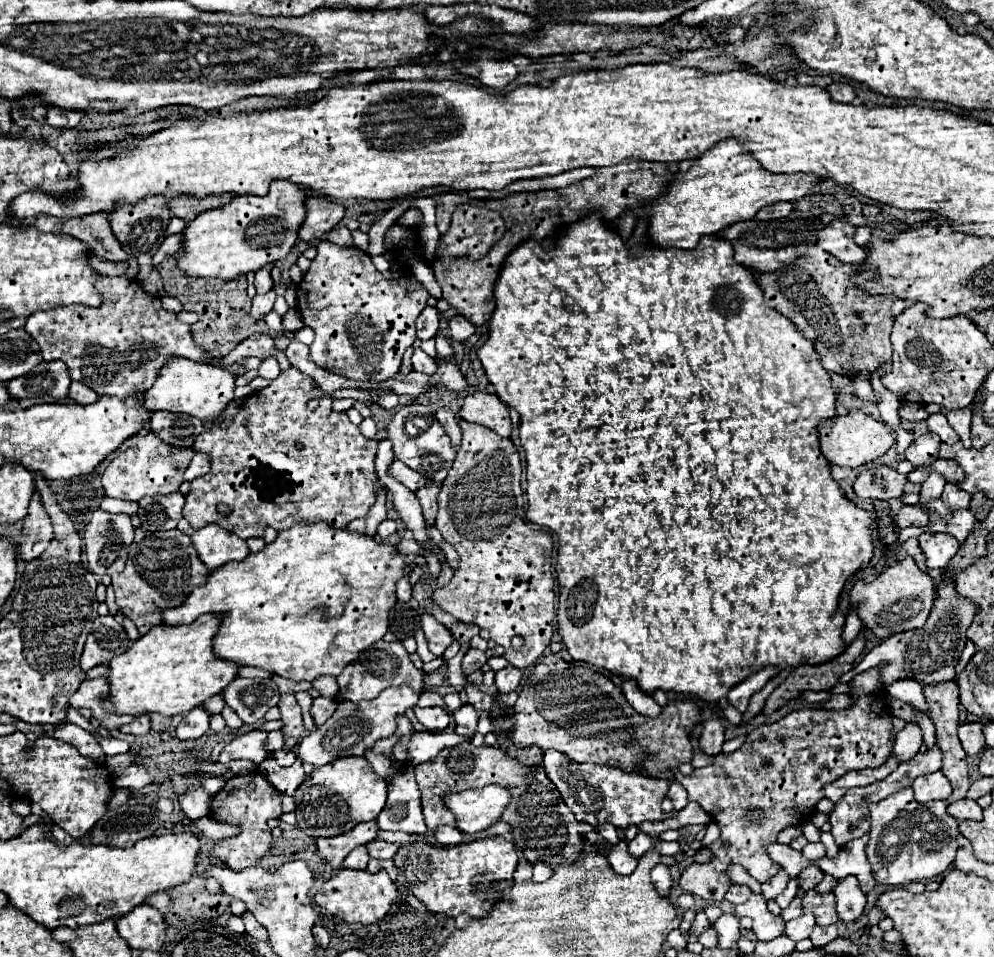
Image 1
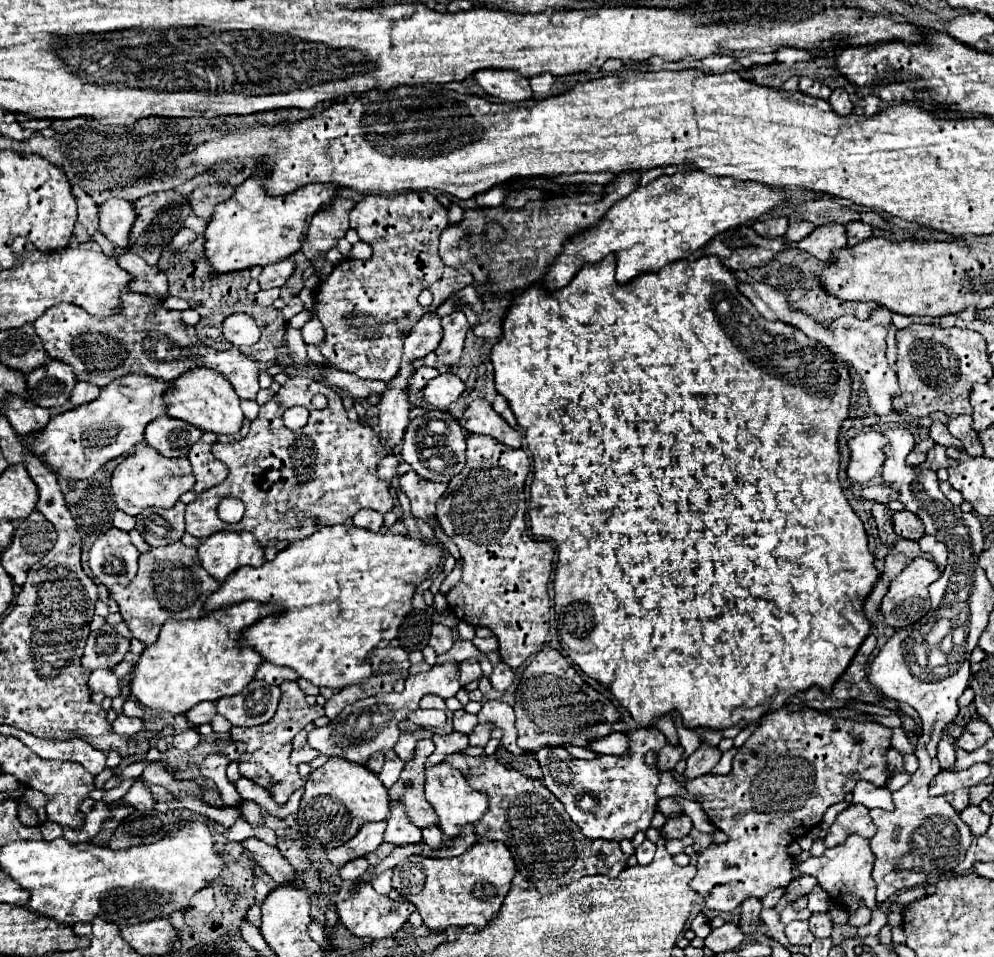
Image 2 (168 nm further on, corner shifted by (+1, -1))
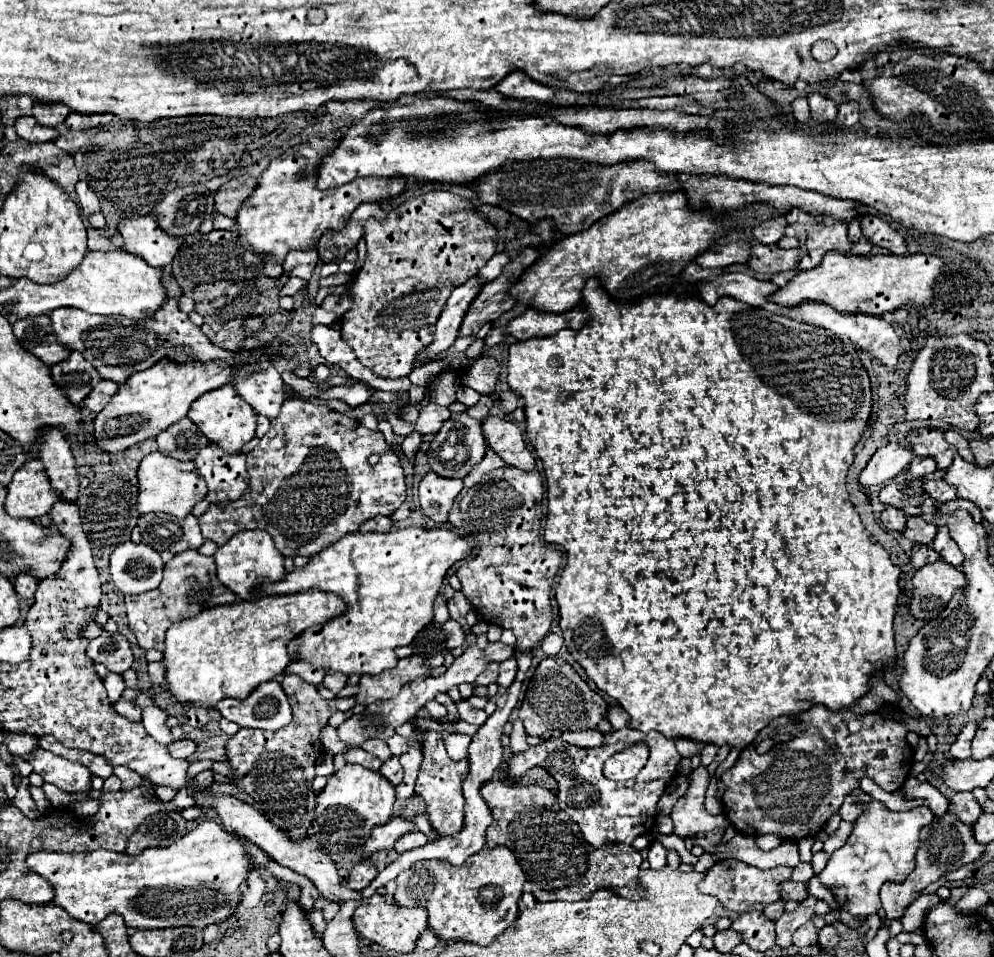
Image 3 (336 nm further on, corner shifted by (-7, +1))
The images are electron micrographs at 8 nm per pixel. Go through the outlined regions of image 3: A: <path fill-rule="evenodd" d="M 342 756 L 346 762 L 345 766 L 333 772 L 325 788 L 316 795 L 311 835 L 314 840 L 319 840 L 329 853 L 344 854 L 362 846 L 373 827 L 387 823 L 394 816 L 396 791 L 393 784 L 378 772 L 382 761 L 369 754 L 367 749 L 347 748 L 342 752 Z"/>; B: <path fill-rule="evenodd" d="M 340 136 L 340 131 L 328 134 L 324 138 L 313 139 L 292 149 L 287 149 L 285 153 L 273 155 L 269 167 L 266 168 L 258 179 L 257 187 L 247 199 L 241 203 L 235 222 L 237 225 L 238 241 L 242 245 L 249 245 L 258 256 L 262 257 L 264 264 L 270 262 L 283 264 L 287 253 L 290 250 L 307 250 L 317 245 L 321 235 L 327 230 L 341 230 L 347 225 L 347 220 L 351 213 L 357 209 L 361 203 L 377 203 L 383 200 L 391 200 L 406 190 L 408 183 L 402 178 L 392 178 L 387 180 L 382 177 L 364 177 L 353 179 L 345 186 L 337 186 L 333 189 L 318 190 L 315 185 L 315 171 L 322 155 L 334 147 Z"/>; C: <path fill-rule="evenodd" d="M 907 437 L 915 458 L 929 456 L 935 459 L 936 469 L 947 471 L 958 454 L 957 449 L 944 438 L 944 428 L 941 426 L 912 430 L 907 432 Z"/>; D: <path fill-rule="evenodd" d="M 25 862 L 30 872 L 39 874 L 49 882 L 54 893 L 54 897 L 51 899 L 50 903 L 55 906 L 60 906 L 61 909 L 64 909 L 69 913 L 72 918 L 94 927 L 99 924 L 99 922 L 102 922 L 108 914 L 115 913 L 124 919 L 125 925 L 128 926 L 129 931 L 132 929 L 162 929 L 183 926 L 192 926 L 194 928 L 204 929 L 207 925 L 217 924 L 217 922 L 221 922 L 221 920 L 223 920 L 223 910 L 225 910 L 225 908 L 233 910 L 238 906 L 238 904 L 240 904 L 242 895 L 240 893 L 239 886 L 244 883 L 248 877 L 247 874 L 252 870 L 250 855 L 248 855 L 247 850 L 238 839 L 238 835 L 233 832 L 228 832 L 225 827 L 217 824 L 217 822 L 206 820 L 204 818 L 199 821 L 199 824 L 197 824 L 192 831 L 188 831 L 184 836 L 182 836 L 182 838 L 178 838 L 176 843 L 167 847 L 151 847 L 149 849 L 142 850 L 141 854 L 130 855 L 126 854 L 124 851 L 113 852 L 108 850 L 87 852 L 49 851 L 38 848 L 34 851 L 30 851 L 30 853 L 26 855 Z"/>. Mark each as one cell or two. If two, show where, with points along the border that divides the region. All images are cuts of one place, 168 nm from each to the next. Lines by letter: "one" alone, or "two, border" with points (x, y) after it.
A: two, border (346, 763), (356, 763), (377, 771)
B: one
C: one
D: one

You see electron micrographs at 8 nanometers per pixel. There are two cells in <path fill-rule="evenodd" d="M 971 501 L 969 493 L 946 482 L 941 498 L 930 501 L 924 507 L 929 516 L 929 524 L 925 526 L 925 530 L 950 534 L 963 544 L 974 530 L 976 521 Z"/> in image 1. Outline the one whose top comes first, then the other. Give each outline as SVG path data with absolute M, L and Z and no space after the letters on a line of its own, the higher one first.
M946 482L941 499L951 513L960 510L971 510L972 496L958 488L957 485L953 485L953 483Z
M941 498L930 501L924 508L929 516L929 524L925 526L928 532L950 534L963 544L974 530L976 517L973 510L951 513Z

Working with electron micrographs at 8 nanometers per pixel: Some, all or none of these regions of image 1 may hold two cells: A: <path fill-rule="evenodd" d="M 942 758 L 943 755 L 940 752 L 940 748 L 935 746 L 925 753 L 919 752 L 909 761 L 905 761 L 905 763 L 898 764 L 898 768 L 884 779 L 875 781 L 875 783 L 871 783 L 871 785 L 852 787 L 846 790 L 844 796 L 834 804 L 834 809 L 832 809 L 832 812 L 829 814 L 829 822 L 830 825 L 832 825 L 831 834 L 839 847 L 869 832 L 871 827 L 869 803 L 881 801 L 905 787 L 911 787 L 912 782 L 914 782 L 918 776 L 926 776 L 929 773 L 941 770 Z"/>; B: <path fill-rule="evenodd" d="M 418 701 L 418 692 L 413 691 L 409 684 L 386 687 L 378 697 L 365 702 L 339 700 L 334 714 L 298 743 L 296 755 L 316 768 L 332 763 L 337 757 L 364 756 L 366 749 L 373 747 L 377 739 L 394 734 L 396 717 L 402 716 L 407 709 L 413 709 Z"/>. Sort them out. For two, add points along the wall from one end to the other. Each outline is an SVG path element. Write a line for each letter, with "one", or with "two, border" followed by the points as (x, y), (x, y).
A: one
B: one

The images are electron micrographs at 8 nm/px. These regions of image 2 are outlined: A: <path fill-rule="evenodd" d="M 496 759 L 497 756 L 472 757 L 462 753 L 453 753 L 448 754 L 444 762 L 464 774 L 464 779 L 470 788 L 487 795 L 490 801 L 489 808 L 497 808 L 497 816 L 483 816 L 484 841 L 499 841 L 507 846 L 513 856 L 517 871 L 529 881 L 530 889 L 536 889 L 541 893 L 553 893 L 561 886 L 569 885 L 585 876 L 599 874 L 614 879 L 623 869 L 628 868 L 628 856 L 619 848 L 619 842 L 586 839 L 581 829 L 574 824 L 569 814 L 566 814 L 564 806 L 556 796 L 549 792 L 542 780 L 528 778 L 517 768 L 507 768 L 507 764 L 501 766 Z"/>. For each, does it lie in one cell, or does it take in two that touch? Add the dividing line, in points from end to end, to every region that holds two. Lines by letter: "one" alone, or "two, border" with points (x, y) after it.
A: one

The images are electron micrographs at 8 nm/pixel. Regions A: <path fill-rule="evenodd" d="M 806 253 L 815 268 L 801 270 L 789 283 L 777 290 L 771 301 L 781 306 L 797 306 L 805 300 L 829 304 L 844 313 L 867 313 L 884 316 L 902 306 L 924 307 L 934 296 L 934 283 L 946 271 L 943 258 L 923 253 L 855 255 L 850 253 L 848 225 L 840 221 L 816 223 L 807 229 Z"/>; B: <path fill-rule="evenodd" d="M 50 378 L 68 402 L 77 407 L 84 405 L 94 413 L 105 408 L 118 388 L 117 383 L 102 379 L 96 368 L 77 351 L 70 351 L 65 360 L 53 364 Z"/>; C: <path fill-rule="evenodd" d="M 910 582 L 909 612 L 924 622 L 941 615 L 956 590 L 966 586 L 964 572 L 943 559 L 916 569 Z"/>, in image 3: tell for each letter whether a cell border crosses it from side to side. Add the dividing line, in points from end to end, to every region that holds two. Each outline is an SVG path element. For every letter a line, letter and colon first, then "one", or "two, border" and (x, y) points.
A: two, border (849, 253), (833, 249), (815, 265)
B: two, border (102, 379), (83, 398), (82, 404)
C: one

